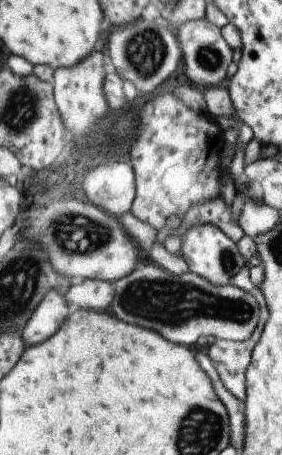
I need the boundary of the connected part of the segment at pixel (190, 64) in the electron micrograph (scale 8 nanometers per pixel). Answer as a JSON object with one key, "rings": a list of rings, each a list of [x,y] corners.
{"rings":[[[193,20],[178,27],[179,45],[183,50],[186,75],[194,86],[217,87],[221,81],[227,79],[227,69],[233,63],[233,48],[223,35],[223,30],[210,21]]]}

